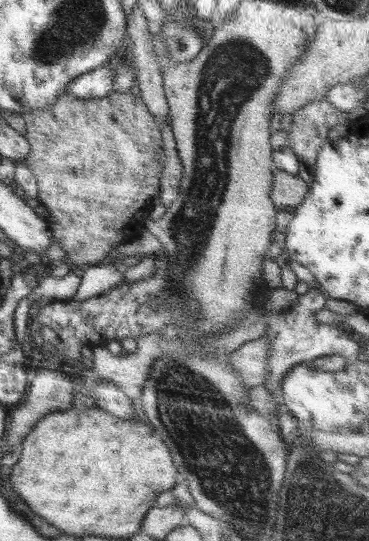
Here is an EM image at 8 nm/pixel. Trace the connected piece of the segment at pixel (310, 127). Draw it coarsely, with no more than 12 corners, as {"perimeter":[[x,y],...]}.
{"perimeter":[[325,98],[293,113],[289,148],[314,173],[321,146],[349,112]]}

